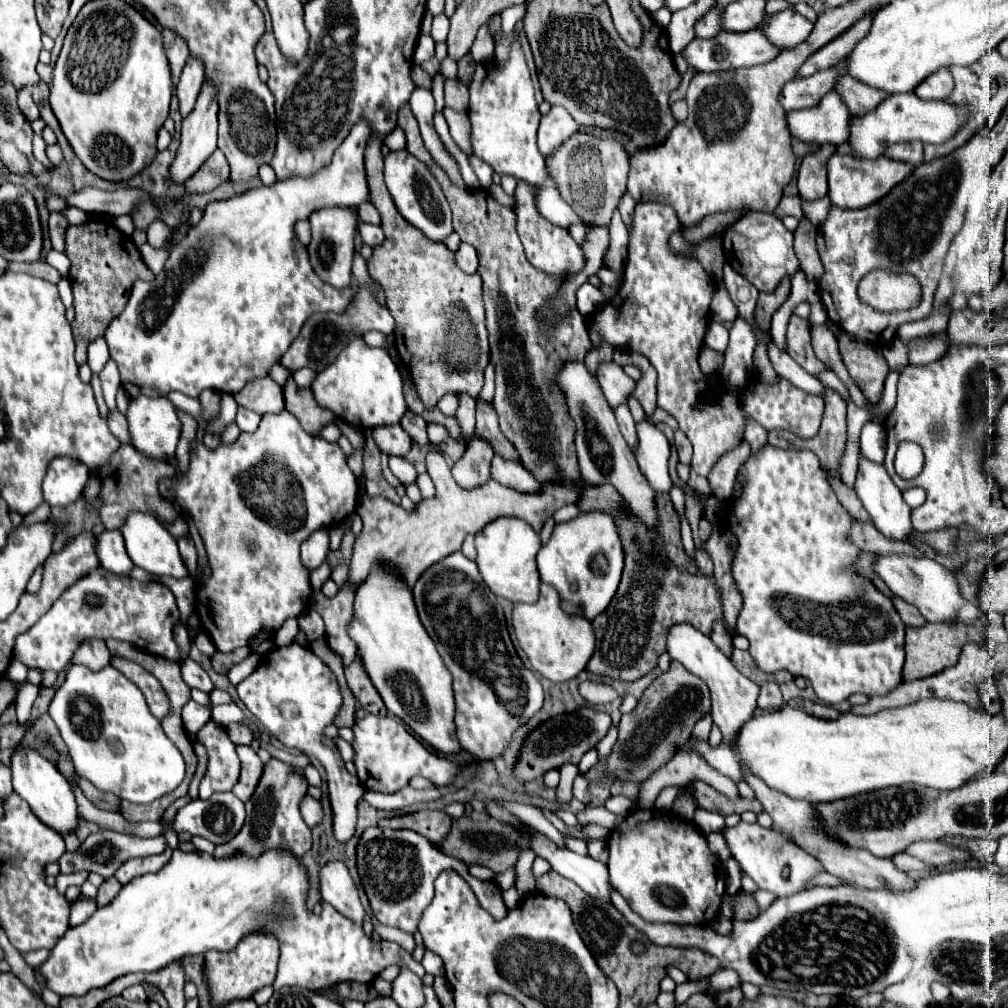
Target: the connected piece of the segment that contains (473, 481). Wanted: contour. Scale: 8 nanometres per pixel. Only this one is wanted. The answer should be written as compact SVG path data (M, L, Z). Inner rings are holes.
M471 439L465 455L453 463L453 477L461 487L475 487L489 479L491 443L485 439Z

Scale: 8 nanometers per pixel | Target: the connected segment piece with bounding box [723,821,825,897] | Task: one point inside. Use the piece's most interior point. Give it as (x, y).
(775, 863)

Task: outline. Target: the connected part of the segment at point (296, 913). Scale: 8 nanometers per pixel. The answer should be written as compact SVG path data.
M175 849L173 851L173 857L169 859L169 863L159 869L157 873L147 873L147 875L141 875L133 881L129 881L127 885L123 885L123 889L119 891L119 895L105 907L99 907L91 919L87 919L85 923L77 925L77 927L71 927L67 931L67 935L63 935L63 939L59 939L59 943L51 949L51 957L39 967L41 973L45 975L47 979L47 987L53 989L57 995L65 997L65 995L85 995L89 989L95 989L95 987L105 987L107 983L111 983L113 979L117 979L119 975L125 975L125 973L135 973L135 971L141 971L141 973L153 973L153 971L159 971L163 967L167 967L169 963L177 961L177 959L183 959L187 955L203 955L205 951L231 951L233 947L237 947L237 943L249 935L249 933L255 933L255 931L263 931L263 933L273 933L279 941L279 947L281 947L281 957L279 957L279 971L277 971L277 979L273 983L273 989L279 991L281 987L285 985L297 985L297 987L307 987L307 989L321 989L321 987L329 987L329 985L335 985L335 983L341 983L341 981L359 981L359 983L371 983L381 969L385 969L387 965L407 965L411 971L415 971L419 977L425 975L425 969L421 963L415 963L411 959L411 955L407 951L403 951L397 943L389 943L389 941L383 941L383 943L375 943L373 939L369 939L365 933L363 933L363 927L355 927L355 923L351 923L347 917L341 915L333 906L327 902L322 902L322 912L319 916L313 915L305 901L307 901L307 895L309 895L309 875L307 875L307 869L305 865L301 863L301 859L297 855L293 855L291 851L287 849L271 849L271 851L265 851L263 855L259 857L251 857L251 855L241 855L241 853L235 853L235 855L227 855L227 857L213 857L209 853L203 853L203 851L197 851L197 853L185 853L185 851L179 851Z

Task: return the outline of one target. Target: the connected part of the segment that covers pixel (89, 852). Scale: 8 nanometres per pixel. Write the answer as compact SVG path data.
M97 831L97 833L91 833L85 841L83 841L83 853L81 849L79 851L73 851L73 853L63 853L61 859L59 859L59 867L61 867L61 873L77 873L77 871L95 871L99 873L101 877L109 879L117 867L121 863L125 863L127 859L131 857L143 857L143 855L159 855L163 853L167 847L165 839L163 837L155 837L155 839L141 839L141 837L133 837L133 835L125 835L125 833L117 833L117 831Z

